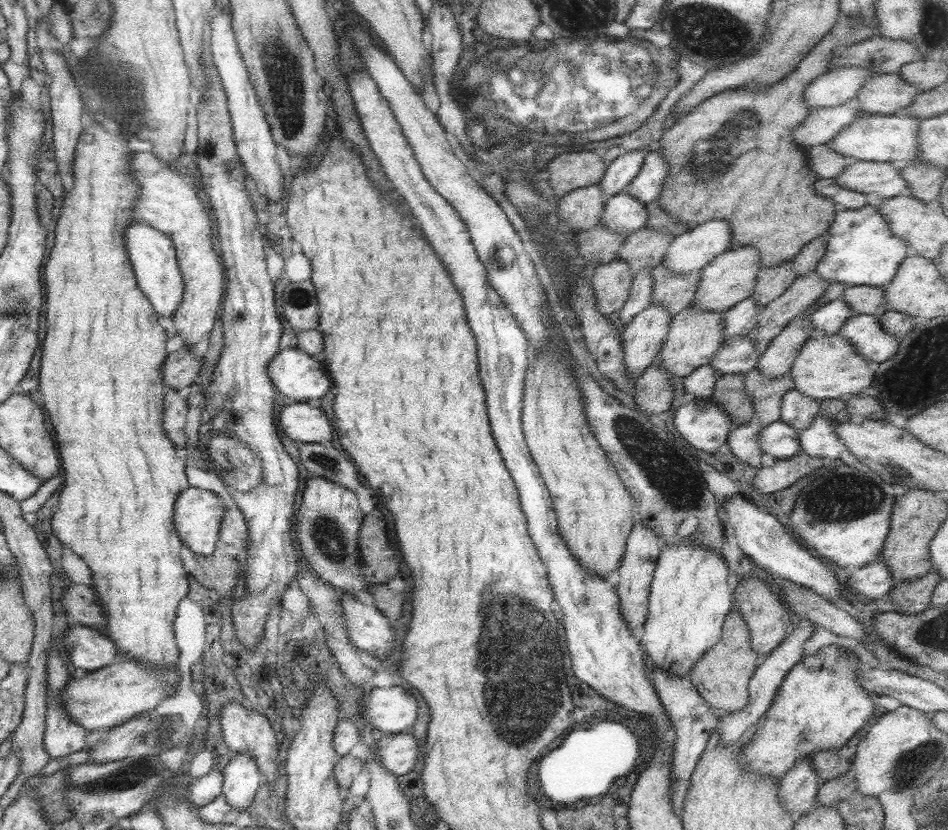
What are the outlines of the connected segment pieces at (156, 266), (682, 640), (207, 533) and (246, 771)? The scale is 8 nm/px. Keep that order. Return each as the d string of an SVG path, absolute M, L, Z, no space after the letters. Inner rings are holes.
M133 220L123 232L123 243L125 243L127 259L131 263L131 269L140 292L147 298L156 314L171 319L179 307L184 290L175 258L176 250L173 248L171 240L162 232Z
M683 541L677 545L665 545L658 553L650 582L647 616L644 632L639 640L646 656L655 671L667 671L671 677L689 674L691 665L710 649L720 637L721 627L726 614L731 611L731 590L727 586L727 565L720 554L708 552L701 545L691 545Z
M187 487L182 490L173 504L173 528L189 551L201 556L209 556L216 546L217 532L221 524L221 516L225 514L226 505L211 490Z
M246 753L235 754L220 771L222 786L220 796L239 813L247 808L262 784L263 775Z

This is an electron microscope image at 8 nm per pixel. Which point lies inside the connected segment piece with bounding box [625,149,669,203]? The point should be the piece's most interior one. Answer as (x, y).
(644, 188)

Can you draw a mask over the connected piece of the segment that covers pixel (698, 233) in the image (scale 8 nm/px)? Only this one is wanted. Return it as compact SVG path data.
M707 219L674 236L663 254L661 263L675 274L701 270L715 256L728 249L729 240L731 240L731 231L727 221Z

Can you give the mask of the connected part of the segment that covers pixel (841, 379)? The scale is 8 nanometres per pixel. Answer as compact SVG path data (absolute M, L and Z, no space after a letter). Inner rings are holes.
M837 335L813 336L802 345L788 370L793 389L817 400L847 398L861 393L873 382L873 365L867 362L851 345L849 340Z

